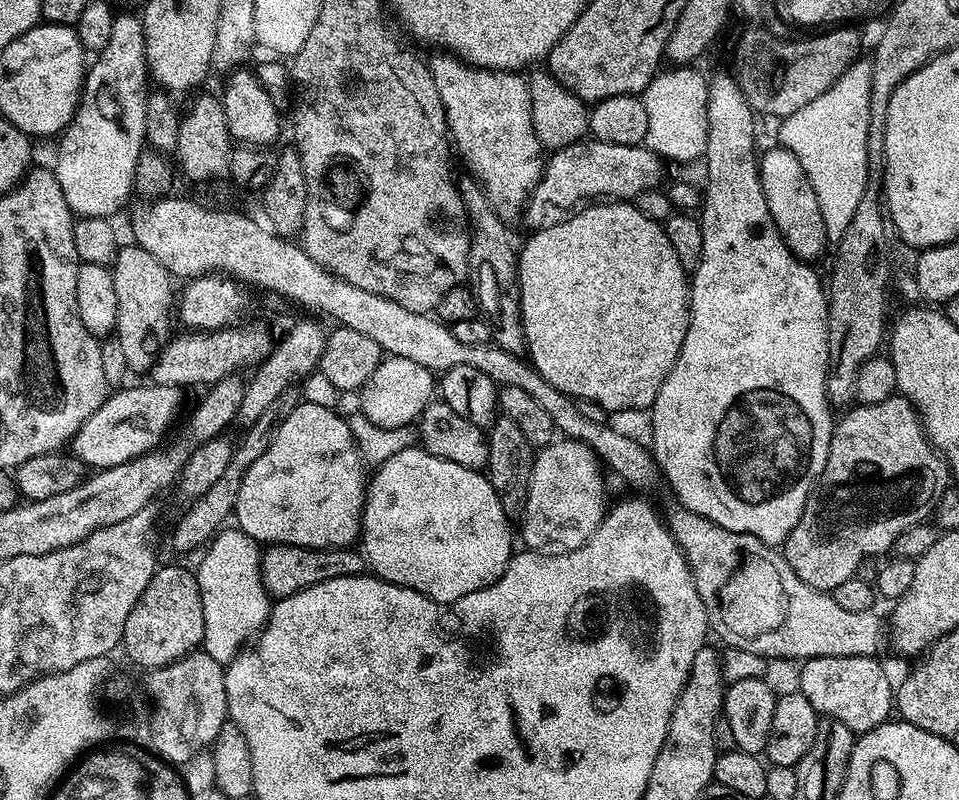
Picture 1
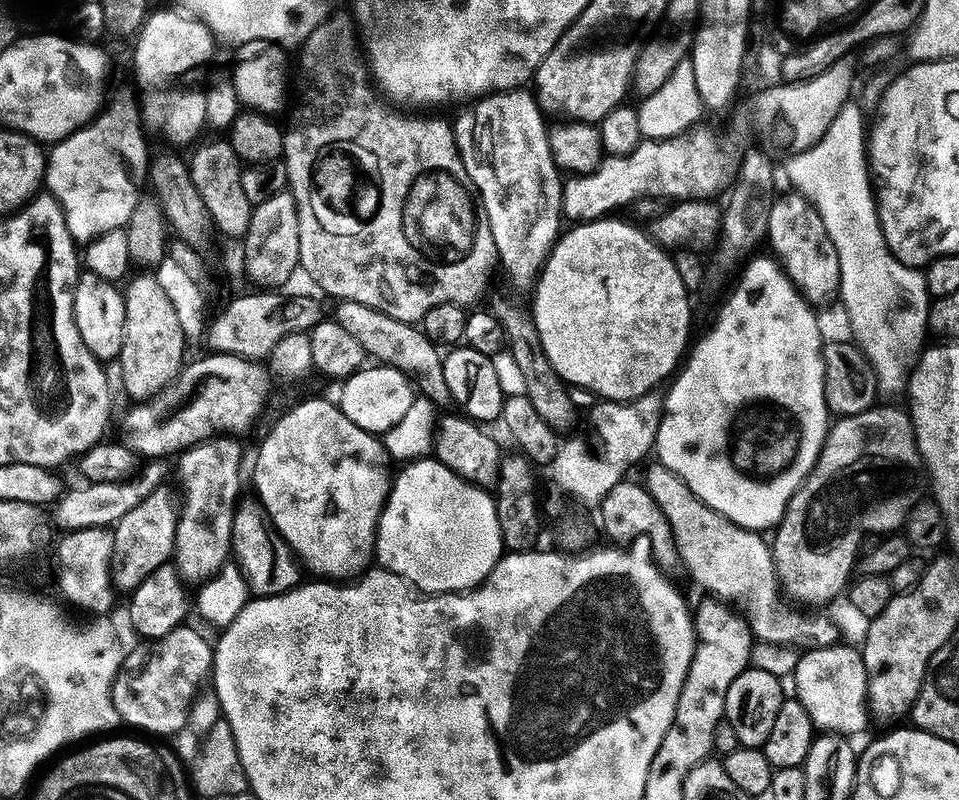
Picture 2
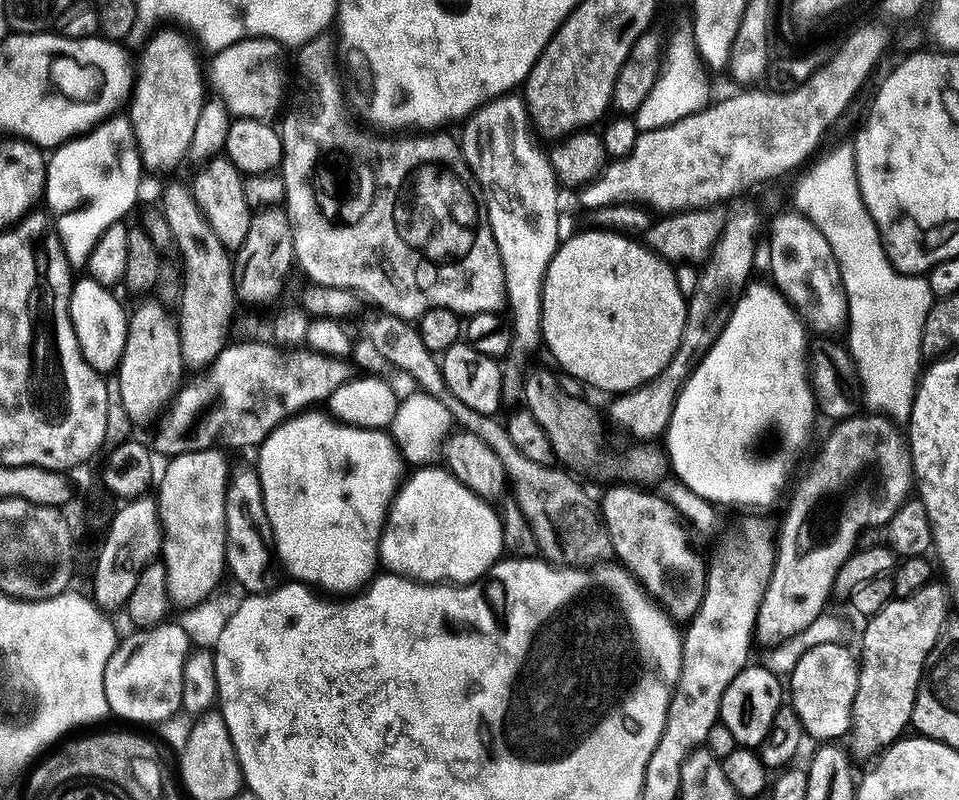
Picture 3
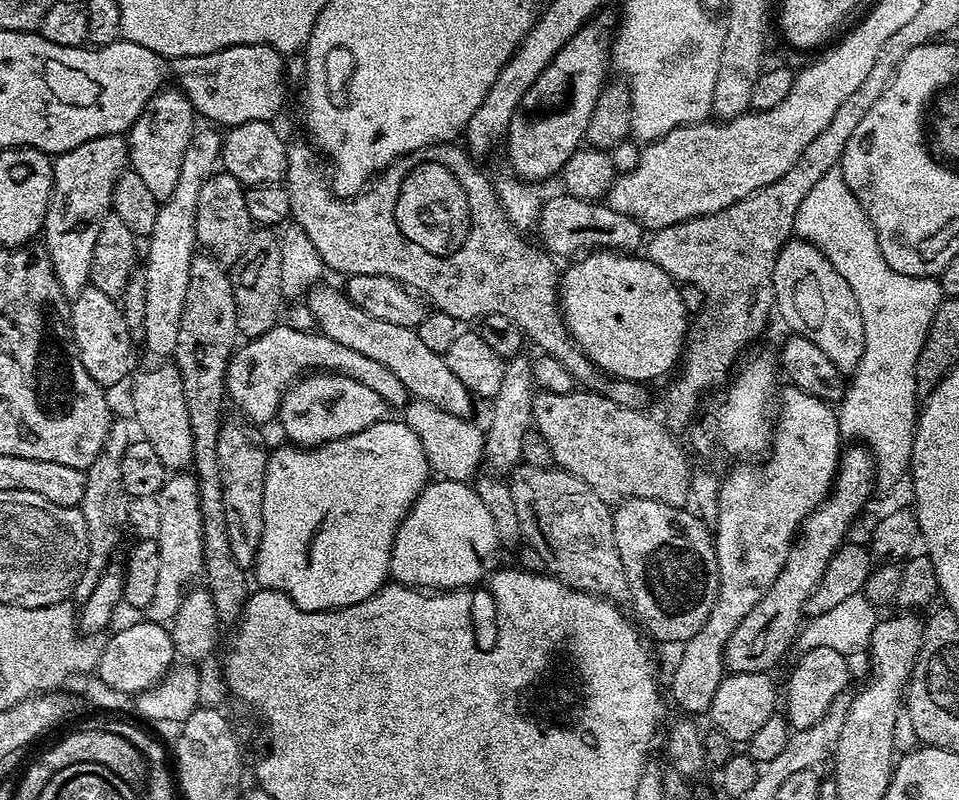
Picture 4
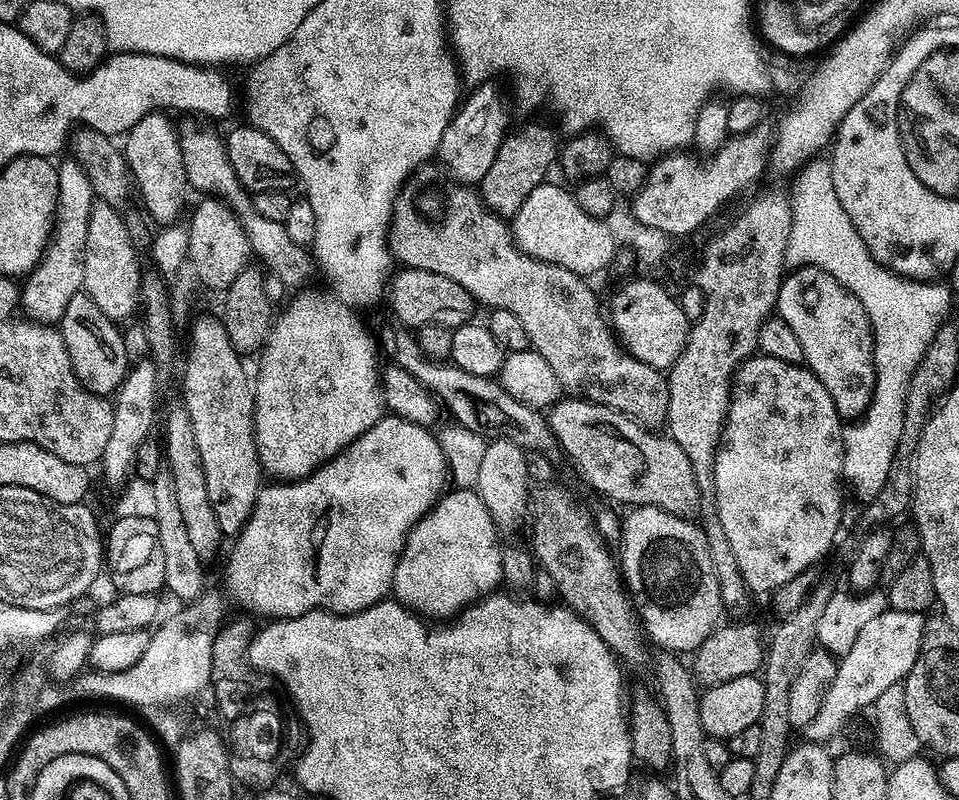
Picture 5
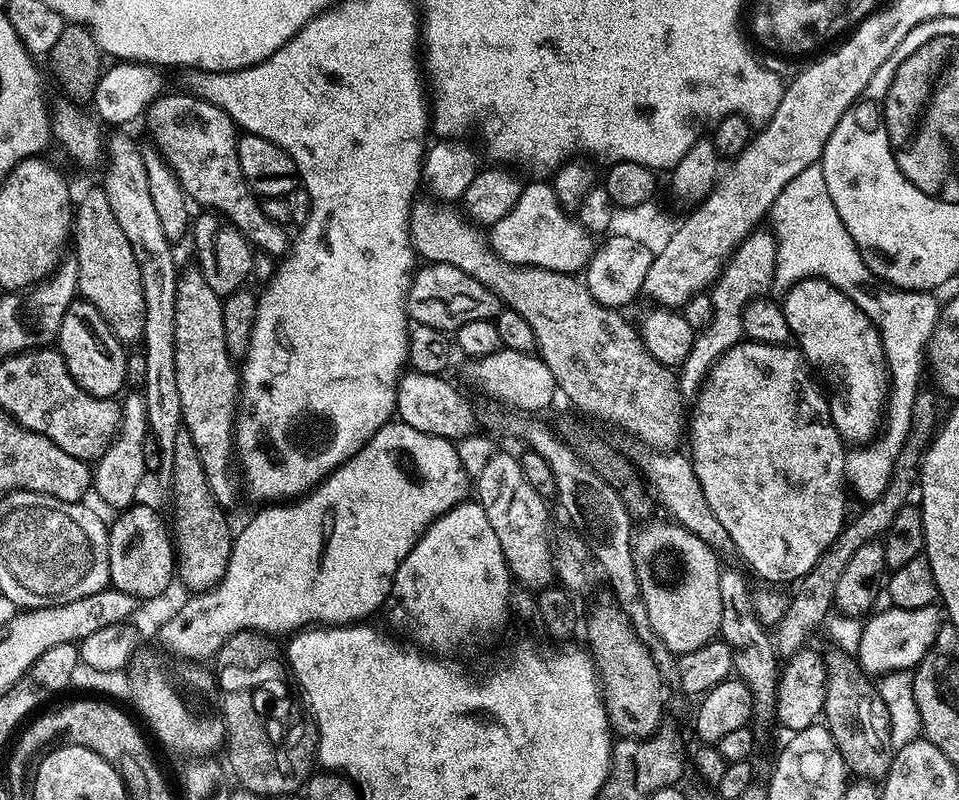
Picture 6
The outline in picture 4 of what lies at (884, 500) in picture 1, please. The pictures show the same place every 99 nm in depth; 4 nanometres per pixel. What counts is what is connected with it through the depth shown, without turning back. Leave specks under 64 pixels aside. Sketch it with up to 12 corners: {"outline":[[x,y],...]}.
{"outline":[[845,447],[772,588],[724,647],[729,673],[771,673],[806,598],[874,493],[871,452]]}

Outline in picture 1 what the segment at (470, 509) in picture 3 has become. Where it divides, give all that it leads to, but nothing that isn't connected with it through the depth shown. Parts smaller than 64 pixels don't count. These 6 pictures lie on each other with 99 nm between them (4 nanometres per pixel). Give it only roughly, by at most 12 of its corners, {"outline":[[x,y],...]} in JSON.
{"outline":[[413,446],[366,489],[362,555],[453,604],[504,575],[483,471]]}

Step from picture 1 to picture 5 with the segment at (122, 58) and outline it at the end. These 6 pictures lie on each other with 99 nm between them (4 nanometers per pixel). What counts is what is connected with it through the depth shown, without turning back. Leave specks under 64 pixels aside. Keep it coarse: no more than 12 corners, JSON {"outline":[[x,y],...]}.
{"outline":[[76,158],[59,161],[52,238],[27,273],[31,315],[55,325],[84,286],[94,203]]}

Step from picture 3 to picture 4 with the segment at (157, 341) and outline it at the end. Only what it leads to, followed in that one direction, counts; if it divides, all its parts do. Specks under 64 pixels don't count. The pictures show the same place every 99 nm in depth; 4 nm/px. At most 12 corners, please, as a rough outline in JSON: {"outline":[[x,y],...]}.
{"outline":[[175,363],[137,371],[132,412],[165,469],[191,465],[194,438]]}

